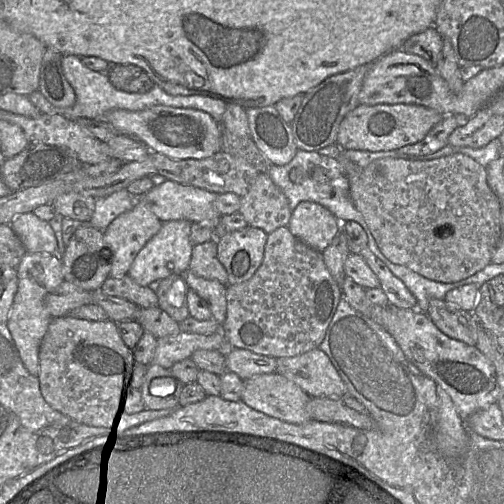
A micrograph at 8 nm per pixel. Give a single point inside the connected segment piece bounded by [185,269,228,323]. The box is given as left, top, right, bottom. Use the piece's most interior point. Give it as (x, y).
(216, 291)

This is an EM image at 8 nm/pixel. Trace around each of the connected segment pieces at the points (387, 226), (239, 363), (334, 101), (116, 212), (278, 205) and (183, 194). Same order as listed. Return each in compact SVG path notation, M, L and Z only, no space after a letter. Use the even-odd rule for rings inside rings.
M462 153L433 160L377 159L348 175L348 195L382 255L429 280L453 283L474 275L491 263L500 241L501 204L487 183L487 170Z
M232 348L226 354L226 369L242 380L277 371L277 359L247 349Z
M366 63L352 70L334 74L304 94L301 106L290 123L298 149L318 151L336 142L343 118L359 105L358 96L371 67L372 63Z
M127 189L96 198L94 214L89 223L104 232L116 217L132 209L135 201L136 199L129 194Z
M260 173L246 195L240 197L239 213L248 226L260 228L270 234L279 227L287 227L292 211L282 191L269 174Z
M166 180L156 183L141 198L162 222L187 220L216 228L221 216L215 210L219 194Z

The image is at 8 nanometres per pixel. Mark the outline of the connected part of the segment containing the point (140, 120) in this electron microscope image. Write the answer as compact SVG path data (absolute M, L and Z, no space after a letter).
M165 105L140 111L116 109L106 115L106 120L118 133L136 137L152 151L172 159L203 159L221 151L221 124L202 110Z

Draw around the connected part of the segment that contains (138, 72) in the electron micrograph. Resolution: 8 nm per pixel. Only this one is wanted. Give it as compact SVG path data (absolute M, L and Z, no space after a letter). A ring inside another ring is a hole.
M119 64L106 74L115 88L129 93L145 93L155 85L142 68L132 64Z

